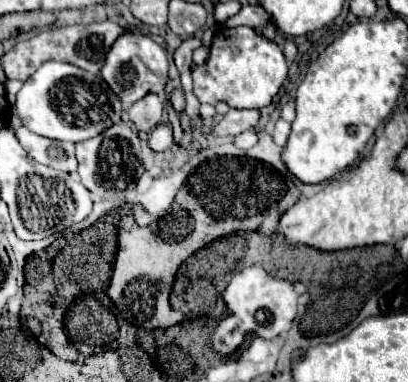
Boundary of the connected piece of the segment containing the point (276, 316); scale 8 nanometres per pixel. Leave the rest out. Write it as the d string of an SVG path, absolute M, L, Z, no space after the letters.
M255 264L241 268L231 278L231 282L223 292L223 300L229 314L217 324L209 340L213 344L213 350L217 350L219 354L231 354L243 342L247 332L255 332L261 338L275 338L281 332L287 332L297 316L299 294L291 280L273 278L265 268Z

